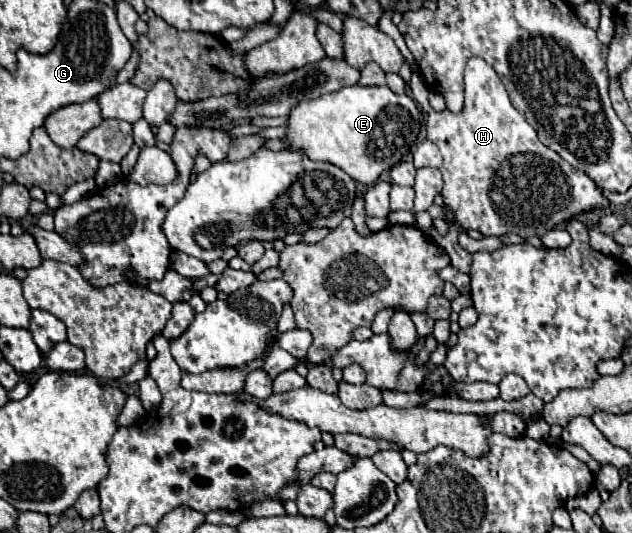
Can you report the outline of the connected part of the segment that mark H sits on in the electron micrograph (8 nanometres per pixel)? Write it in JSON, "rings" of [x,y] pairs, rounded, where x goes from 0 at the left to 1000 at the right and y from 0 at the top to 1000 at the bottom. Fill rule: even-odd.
{"rings":[[[750,105],[737,116],[734,206],[728,214],[715,214],[712,206],[687,210],[671,180],[655,176],[655,184],[671,199],[677,263],[693,274],[703,296],[703,308],[696,315],[703,330],[703,383],[718,394],[722,413],[737,432],[750,428],[766,443],[791,443],[801,435],[813,435],[820,443],[858,443],[915,398],[962,386],[962,375],[946,360],[934,330],[927,330],[921,319],[911,319],[905,308],[889,300],[877,281],[851,263],[845,240],[810,199],[791,143],[782,135],[782,128],[775,128],[775,120],[769,120],[769,113]]]}

